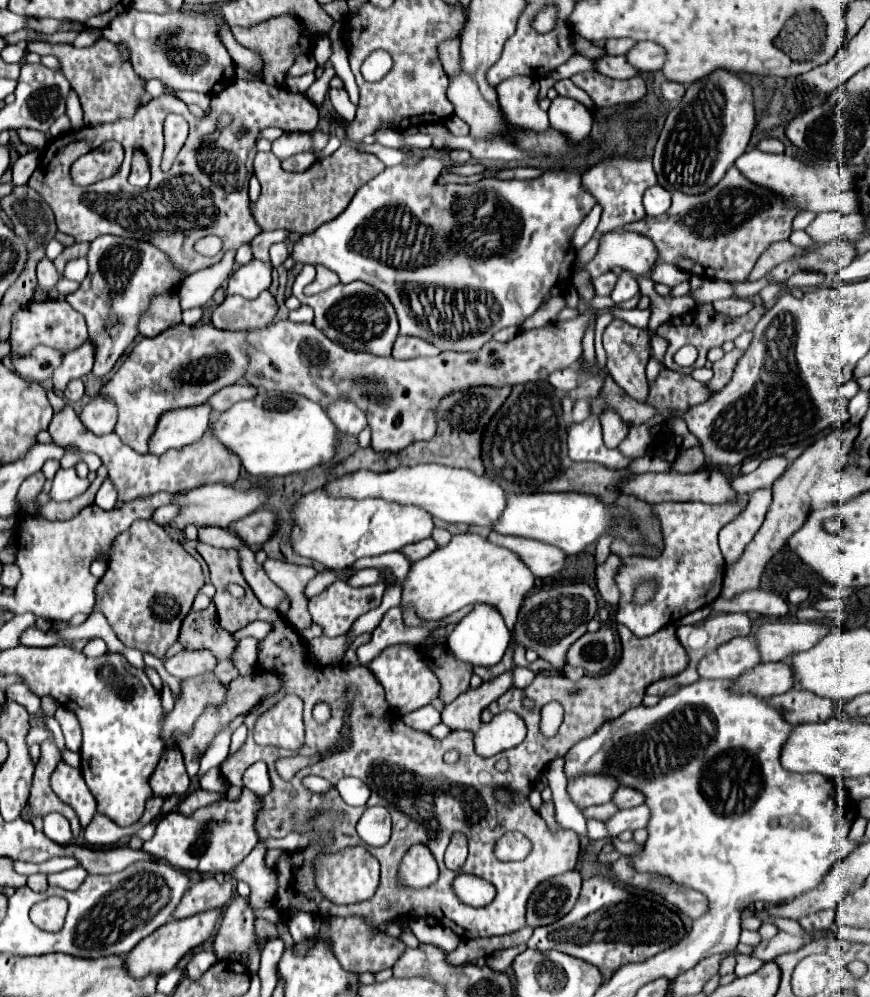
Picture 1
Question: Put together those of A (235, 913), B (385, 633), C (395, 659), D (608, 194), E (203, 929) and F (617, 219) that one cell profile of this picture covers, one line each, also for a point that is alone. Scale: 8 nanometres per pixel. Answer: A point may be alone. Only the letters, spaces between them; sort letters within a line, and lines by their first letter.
A
B
C
D F
E

